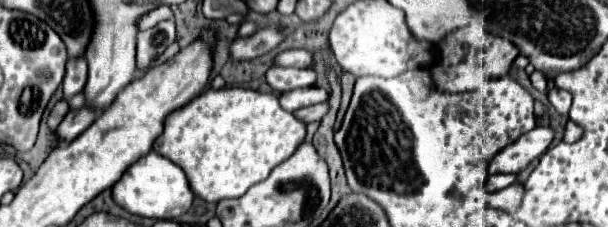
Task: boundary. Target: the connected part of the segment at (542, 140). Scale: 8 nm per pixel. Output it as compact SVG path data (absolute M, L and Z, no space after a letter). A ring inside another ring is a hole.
M536 126L532 132L526 132L516 140L516 144L508 144L508 148L502 148L488 166L488 174L506 174L506 172L520 172L526 168L534 158L546 152L550 146L554 134L548 126Z

